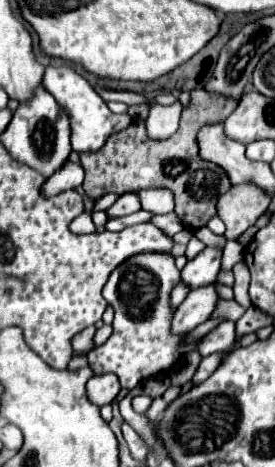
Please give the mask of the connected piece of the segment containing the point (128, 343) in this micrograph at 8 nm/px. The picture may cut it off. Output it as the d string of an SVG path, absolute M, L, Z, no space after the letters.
M137 255L127 263L119 265L107 285L103 287L105 301L115 309L113 333L105 345L93 349L89 357L89 367L95 373L115 373L121 387L133 389L143 381L175 369L183 355L197 349L199 341L183 343L185 335L171 333L171 319L175 309L171 307L171 289L181 281L181 271L175 267L171 255Z

